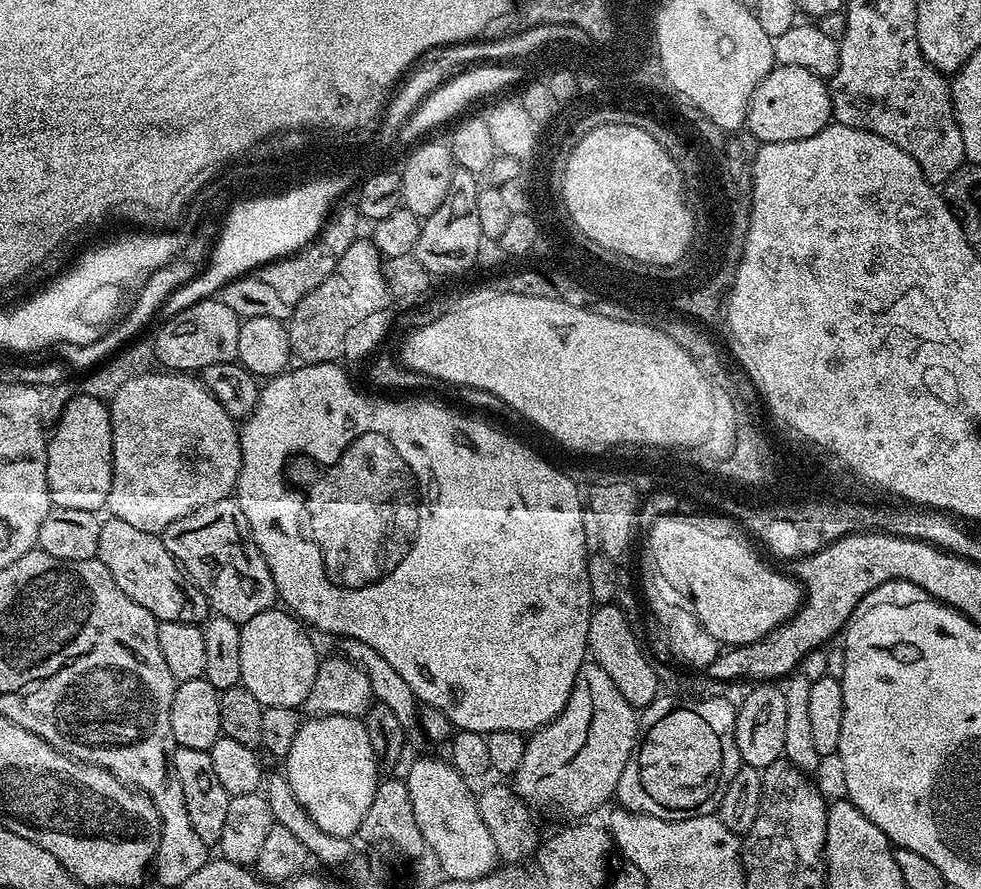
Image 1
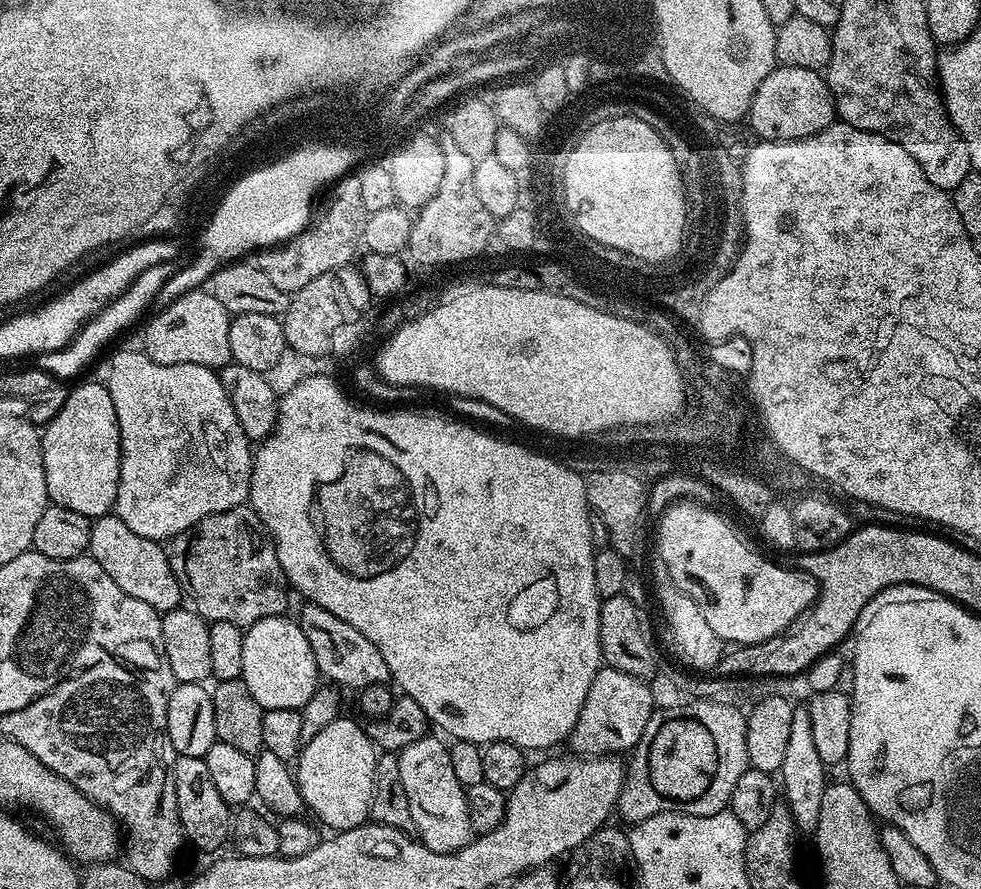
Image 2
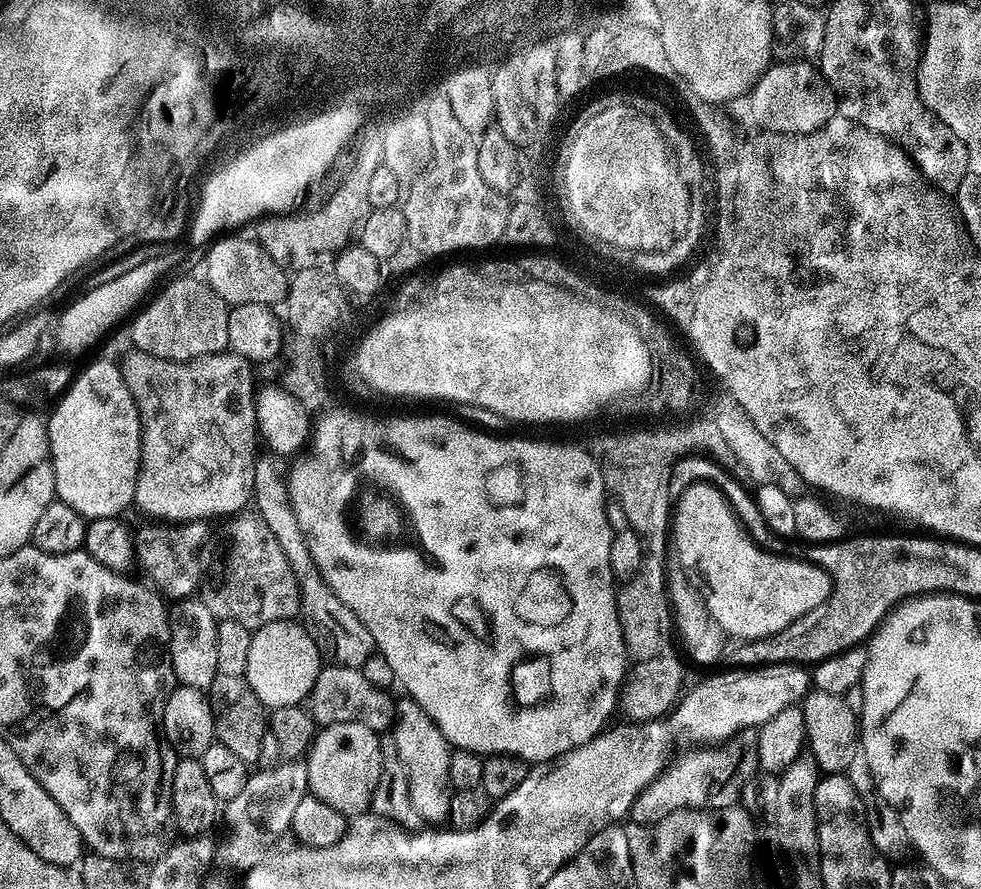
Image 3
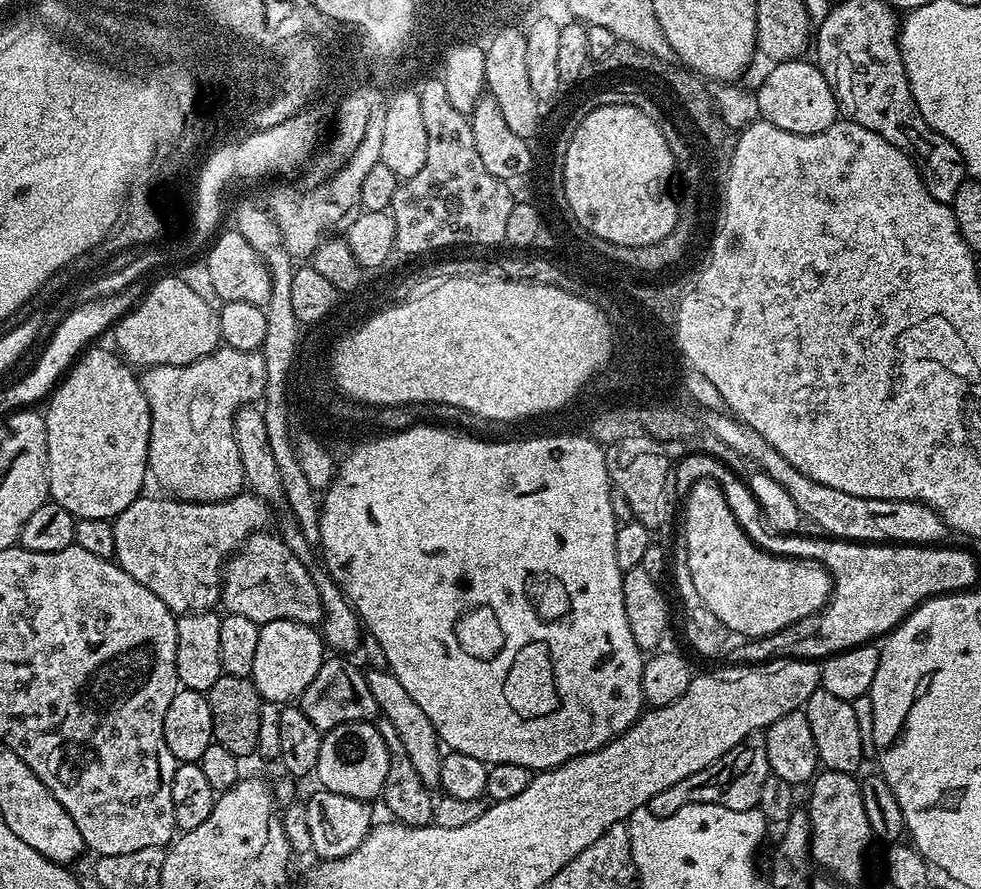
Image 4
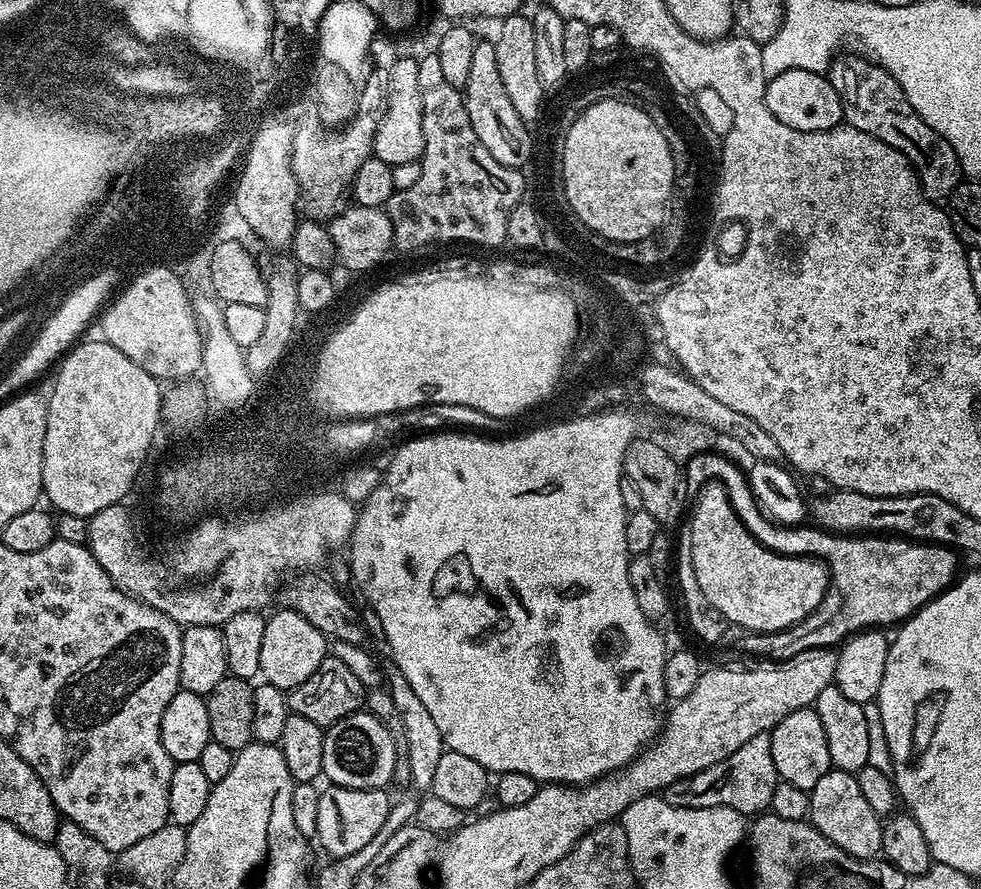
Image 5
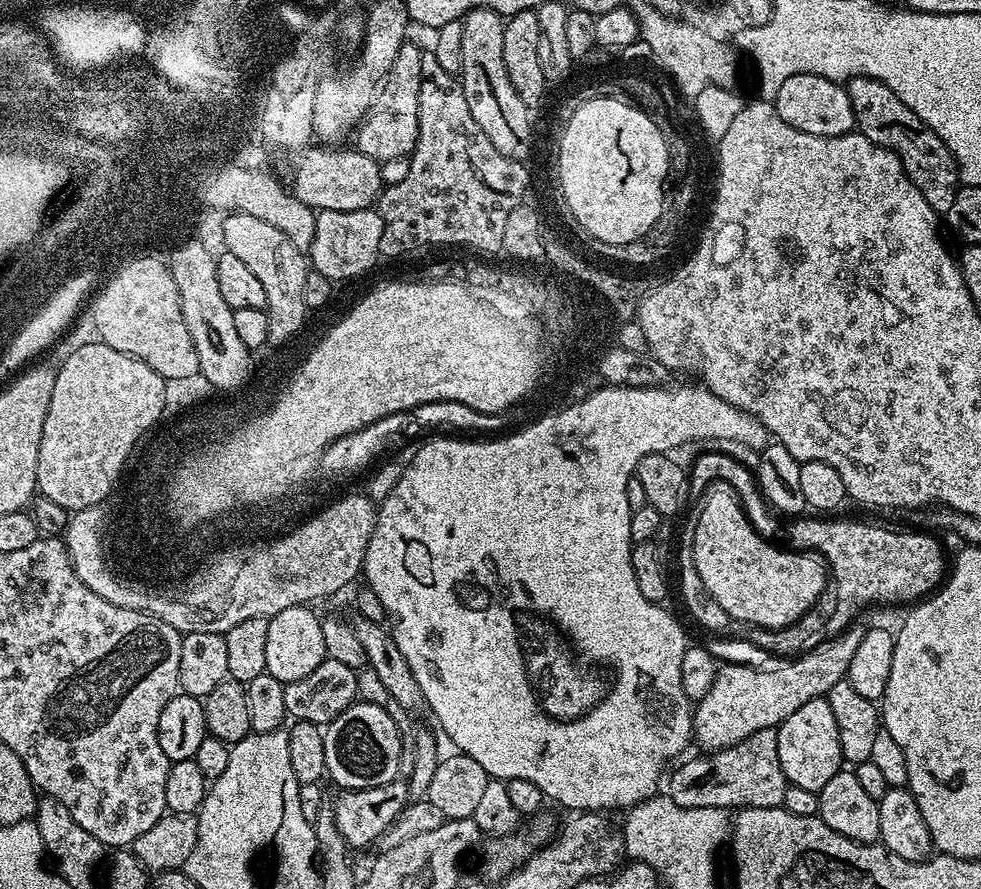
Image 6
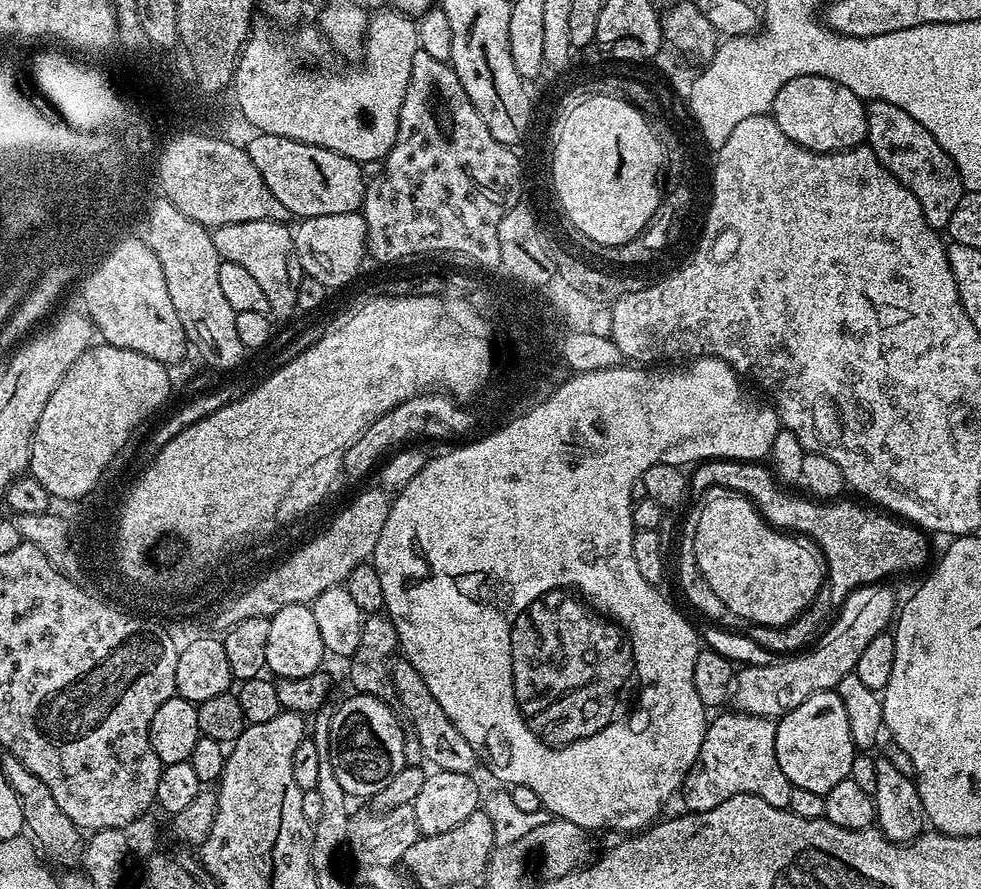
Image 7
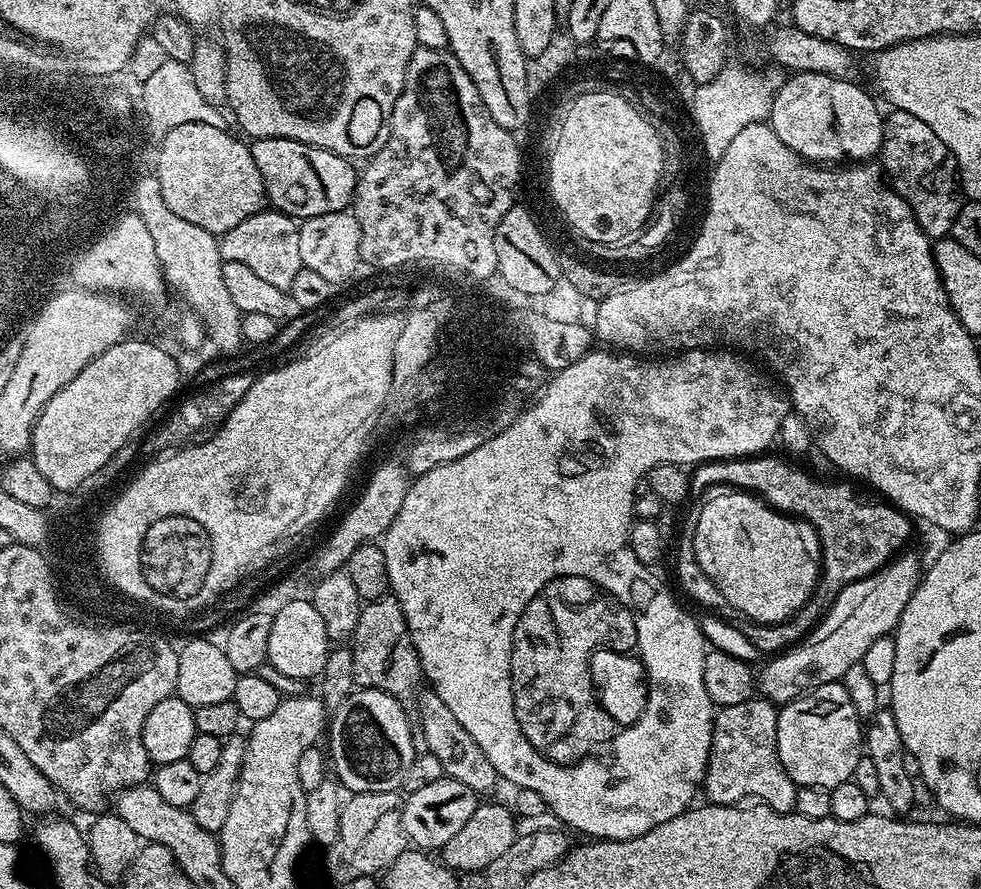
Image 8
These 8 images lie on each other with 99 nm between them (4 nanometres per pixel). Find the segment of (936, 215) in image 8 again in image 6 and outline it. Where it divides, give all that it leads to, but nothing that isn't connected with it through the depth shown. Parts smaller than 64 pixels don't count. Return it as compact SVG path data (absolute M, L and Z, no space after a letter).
M863 74L853 76L847 81L850 106L854 110L856 128L870 142L874 142L883 148L889 148L891 152L899 156L910 182L922 190L922 198L930 202L930 206L937 214L947 214L950 206L954 206L956 189L961 183L960 171L956 165L956 159L950 154L946 142L890 90L880 80L875 80Z

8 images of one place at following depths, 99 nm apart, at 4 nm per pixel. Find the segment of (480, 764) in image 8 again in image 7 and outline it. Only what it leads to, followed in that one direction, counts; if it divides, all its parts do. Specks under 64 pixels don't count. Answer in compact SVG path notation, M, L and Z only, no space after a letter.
M403 658L397 659L392 665L392 677L397 703L399 707L404 708L408 716L406 718L414 726L414 730L418 730L418 742L422 742L425 761L429 765L432 763L433 769L442 772L475 773L476 764L478 768L478 757L475 750L470 746L470 742L466 742L466 738L462 738L458 726L454 726L454 722L450 722L445 710L439 706L438 700L434 698L430 688L426 686L426 682L418 674L418 670L414 669L413 664Z

